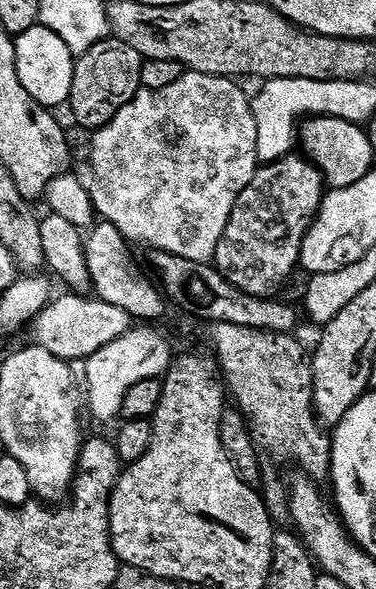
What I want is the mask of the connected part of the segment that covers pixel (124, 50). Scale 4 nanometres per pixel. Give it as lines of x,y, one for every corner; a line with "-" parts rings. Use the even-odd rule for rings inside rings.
107,38
77,57
68,109
82,128
103,128
142,88
142,55
117,38

